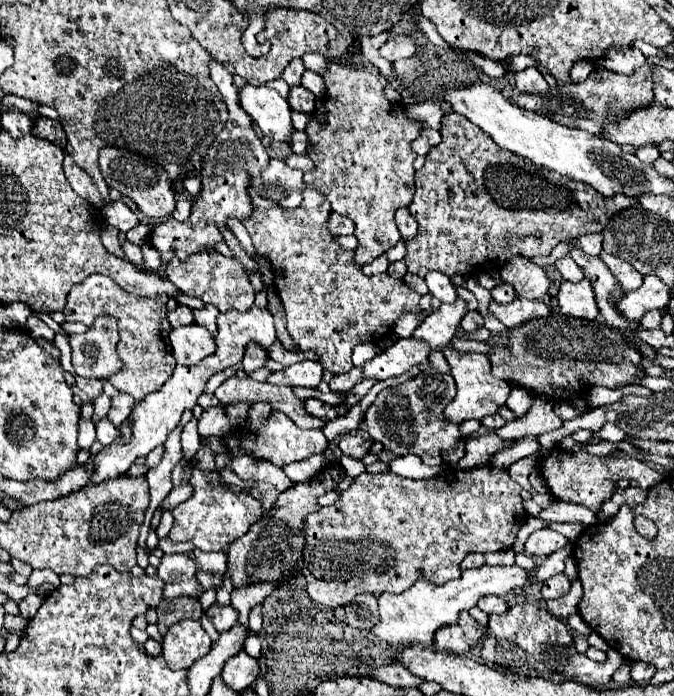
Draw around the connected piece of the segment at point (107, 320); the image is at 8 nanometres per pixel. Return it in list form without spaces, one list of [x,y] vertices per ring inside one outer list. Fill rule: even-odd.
[[[96,316],[94,324],[84,334],[70,334],[72,364],[78,376],[106,380],[110,374],[118,372],[118,356],[114,356],[114,344],[120,340],[118,320],[112,316]]]

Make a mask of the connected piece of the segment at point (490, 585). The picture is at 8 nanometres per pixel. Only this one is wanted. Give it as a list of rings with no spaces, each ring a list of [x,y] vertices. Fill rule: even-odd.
[[[482,566],[474,570],[462,572],[460,578],[450,580],[446,584],[434,584],[430,580],[416,580],[402,594],[380,594],[378,596],[378,612],[380,622],[372,628],[372,632],[388,642],[390,646],[414,646],[422,644],[430,648],[434,644],[434,634],[442,626],[452,626],[458,622],[458,614],[462,610],[470,610],[482,596],[504,596],[516,586],[530,584],[530,576],[526,570],[518,566]]]

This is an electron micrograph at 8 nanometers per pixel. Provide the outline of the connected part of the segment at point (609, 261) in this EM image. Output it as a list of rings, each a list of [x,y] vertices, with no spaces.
[[[600,252],[600,260],[610,268],[610,272],[616,276],[624,290],[636,290],[642,284],[642,274],[636,272],[626,260],[620,260],[618,256],[606,252]]]

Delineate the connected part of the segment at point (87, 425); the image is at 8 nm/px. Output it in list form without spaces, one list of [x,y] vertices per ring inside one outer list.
[[[84,420],[84,422],[80,422],[80,436],[78,436],[78,440],[80,440],[78,444],[80,444],[80,448],[82,448],[82,450],[92,446],[92,442],[96,440],[94,422],[90,422],[90,420]]]

